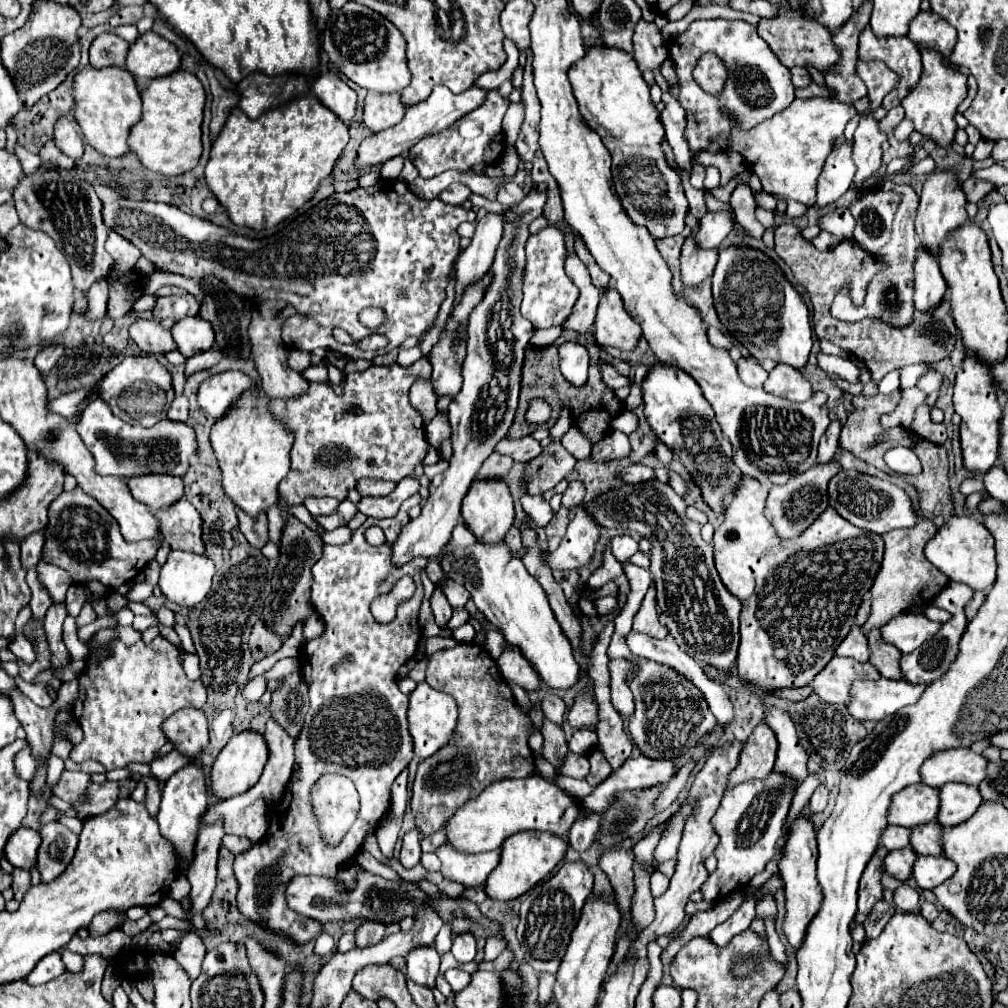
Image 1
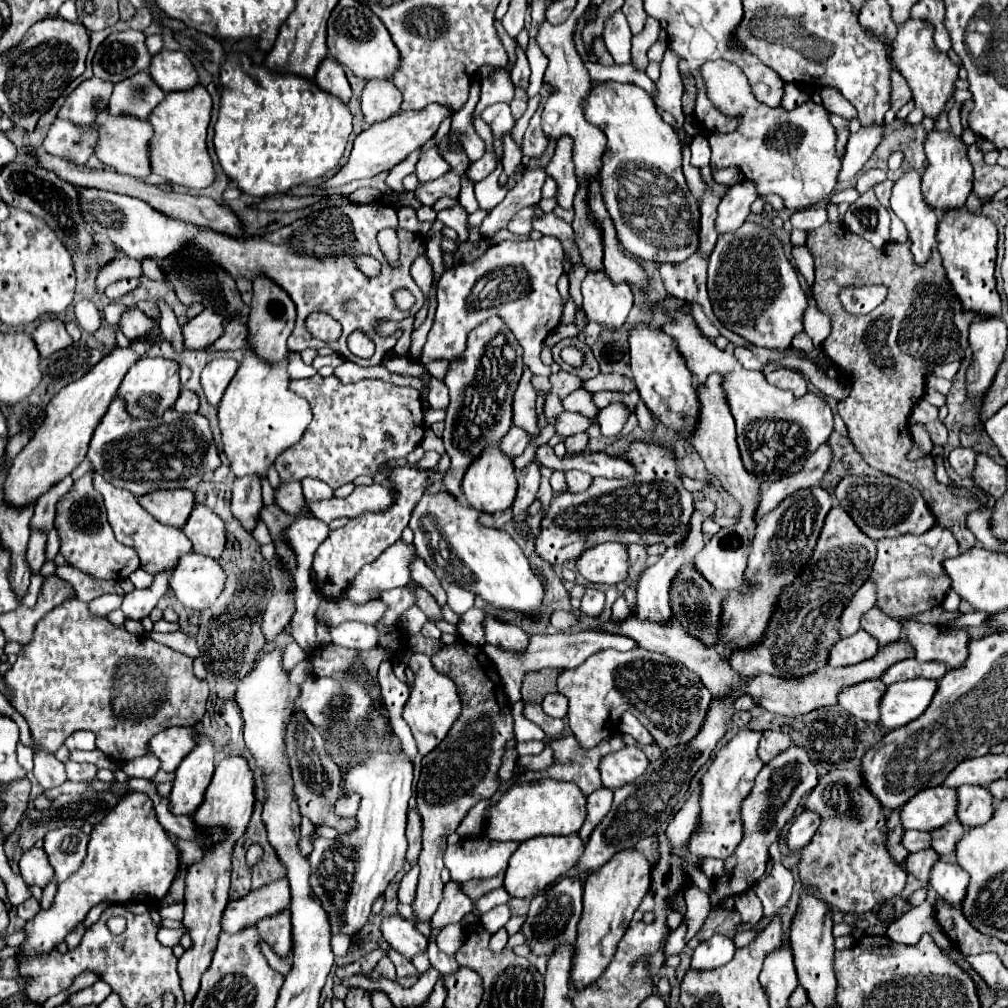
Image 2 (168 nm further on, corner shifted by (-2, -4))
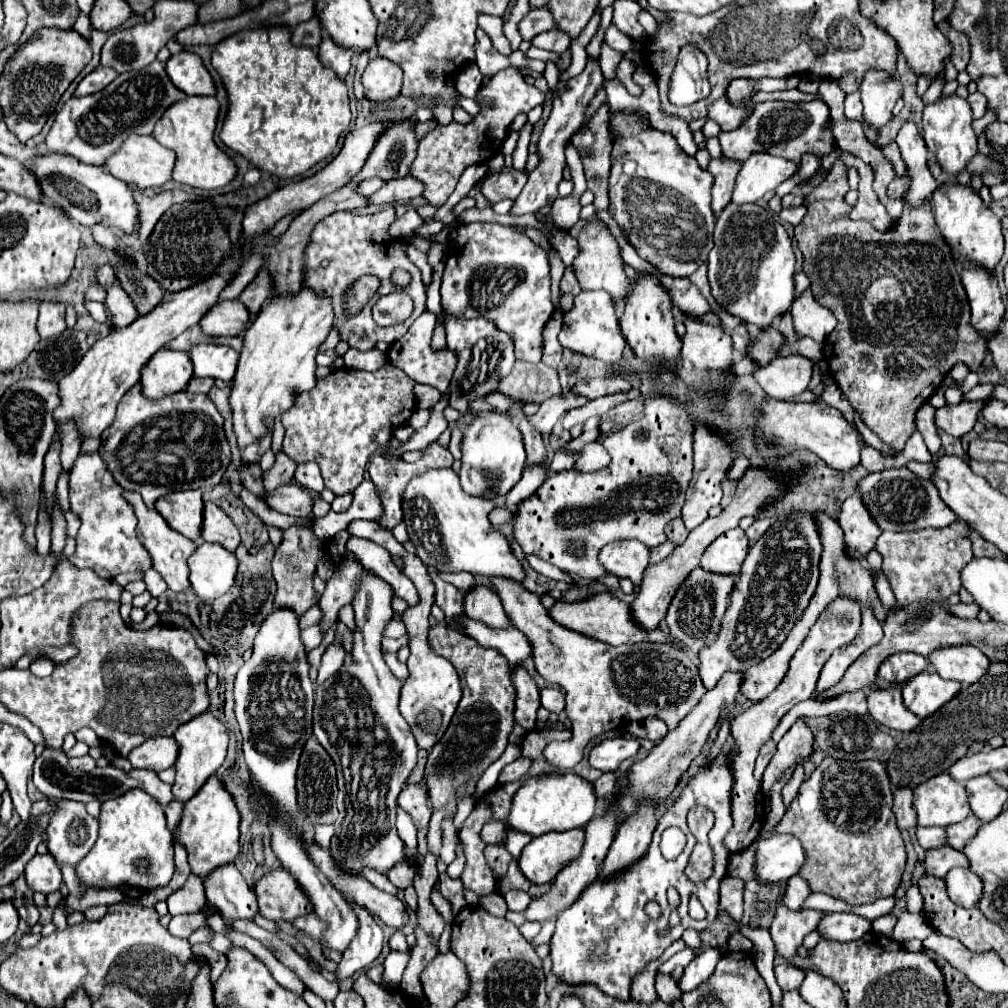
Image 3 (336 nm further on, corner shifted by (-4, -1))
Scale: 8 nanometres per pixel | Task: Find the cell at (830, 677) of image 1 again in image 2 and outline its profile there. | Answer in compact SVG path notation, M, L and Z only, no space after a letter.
M880 679L862 681L860 685L850 685L840 691L840 707L850 711L854 717L862 721L876 723L878 721L878 703L886 691L886 685Z

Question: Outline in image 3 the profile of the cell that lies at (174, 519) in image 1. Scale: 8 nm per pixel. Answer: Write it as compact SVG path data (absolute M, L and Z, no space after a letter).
M206 502L204 504L204 526L202 526L202 540L222 544L226 550L236 550L240 544L240 534L234 522L226 512L220 510L218 504Z

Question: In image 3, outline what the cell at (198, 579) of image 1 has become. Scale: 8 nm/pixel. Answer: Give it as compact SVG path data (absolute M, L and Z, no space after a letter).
M202 542L188 558L188 566L194 594L202 600L214 600L224 596L234 584L238 560L234 552L220 544Z

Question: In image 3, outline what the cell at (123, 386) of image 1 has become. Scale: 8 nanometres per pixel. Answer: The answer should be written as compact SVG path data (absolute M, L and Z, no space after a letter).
M162 348L142 370L142 392L146 398L164 398L186 390L192 376L192 362L186 352Z

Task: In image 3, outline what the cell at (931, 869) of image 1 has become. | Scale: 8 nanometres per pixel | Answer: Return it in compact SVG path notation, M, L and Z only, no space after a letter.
M954 868L946 874L948 896L952 902L964 908L978 906L978 898L982 898L982 880L970 868Z

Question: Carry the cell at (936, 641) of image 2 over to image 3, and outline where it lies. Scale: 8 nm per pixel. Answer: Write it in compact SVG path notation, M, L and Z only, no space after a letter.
M974 646L942 648L932 652L928 660L932 662L932 666L938 670L942 678L958 680L964 686L978 682L990 666L990 660Z

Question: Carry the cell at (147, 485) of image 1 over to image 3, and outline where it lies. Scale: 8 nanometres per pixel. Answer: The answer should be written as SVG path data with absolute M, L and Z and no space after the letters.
M182 490L174 494L166 494L156 502L156 510L162 518L190 540L200 538L202 530L202 494L200 490Z

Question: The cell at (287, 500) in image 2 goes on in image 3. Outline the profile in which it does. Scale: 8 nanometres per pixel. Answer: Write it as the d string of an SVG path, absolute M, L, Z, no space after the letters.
M282 450L276 454L276 462L270 470L266 470L262 476L264 480L264 488L266 490L274 490L278 486L290 484L290 480L294 478L294 470L296 470L296 462L292 458L288 458Z

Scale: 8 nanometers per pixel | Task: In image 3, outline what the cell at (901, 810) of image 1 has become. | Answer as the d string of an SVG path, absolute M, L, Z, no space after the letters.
M938 774L930 778L930 782L922 782L922 786L914 788L914 808L918 812L918 826L952 826L956 822L962 822L970 814L968 806L968 794L964 784L954 782L950 774Z

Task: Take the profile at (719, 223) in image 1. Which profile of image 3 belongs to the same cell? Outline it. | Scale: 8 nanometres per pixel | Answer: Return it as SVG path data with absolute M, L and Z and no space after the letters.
M752 154L744 164L736 180L732 202L742 206L760 200L768 190L778 188L786 178L798 170L796 162L776 158L772 154Z

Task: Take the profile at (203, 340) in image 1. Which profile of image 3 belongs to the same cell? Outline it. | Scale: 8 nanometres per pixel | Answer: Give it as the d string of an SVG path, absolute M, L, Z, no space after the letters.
M222 300L200 320L208 336L238 336L248 328L250 316L240 300Z

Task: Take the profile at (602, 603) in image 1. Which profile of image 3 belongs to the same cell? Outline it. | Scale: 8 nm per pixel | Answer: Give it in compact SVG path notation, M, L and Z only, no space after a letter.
M526 556L526 562L530 564L530 568L534 568L538 574L542 574L542 576L546 576L546 578L554 578L554 580L568 580L568 578L570 578L568 574L564 574L562 570L558 570L556 566L544 562L544 560L538 558L538 556Z

